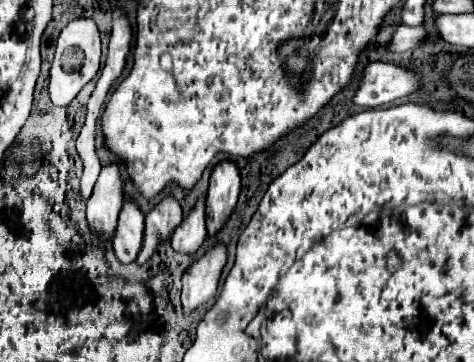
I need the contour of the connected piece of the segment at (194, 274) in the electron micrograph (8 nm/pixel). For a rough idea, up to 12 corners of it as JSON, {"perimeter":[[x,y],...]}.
{"perimeter":[[214,246],[182,276],[182,308],[214,298],[226,248]]}

